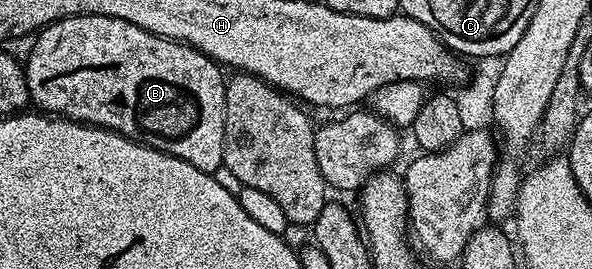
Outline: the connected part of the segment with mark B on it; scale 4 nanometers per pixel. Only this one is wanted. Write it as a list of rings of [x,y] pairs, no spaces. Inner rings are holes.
[[[64,16],[45,25],[35,39],[24,65],[29,99],[40,111],[122,132],[127,138],[191,162],[191,166],[210,174],[223,165],[226,77],[221,76],[216,60],[190,44],[168,40],[110,16]]]

